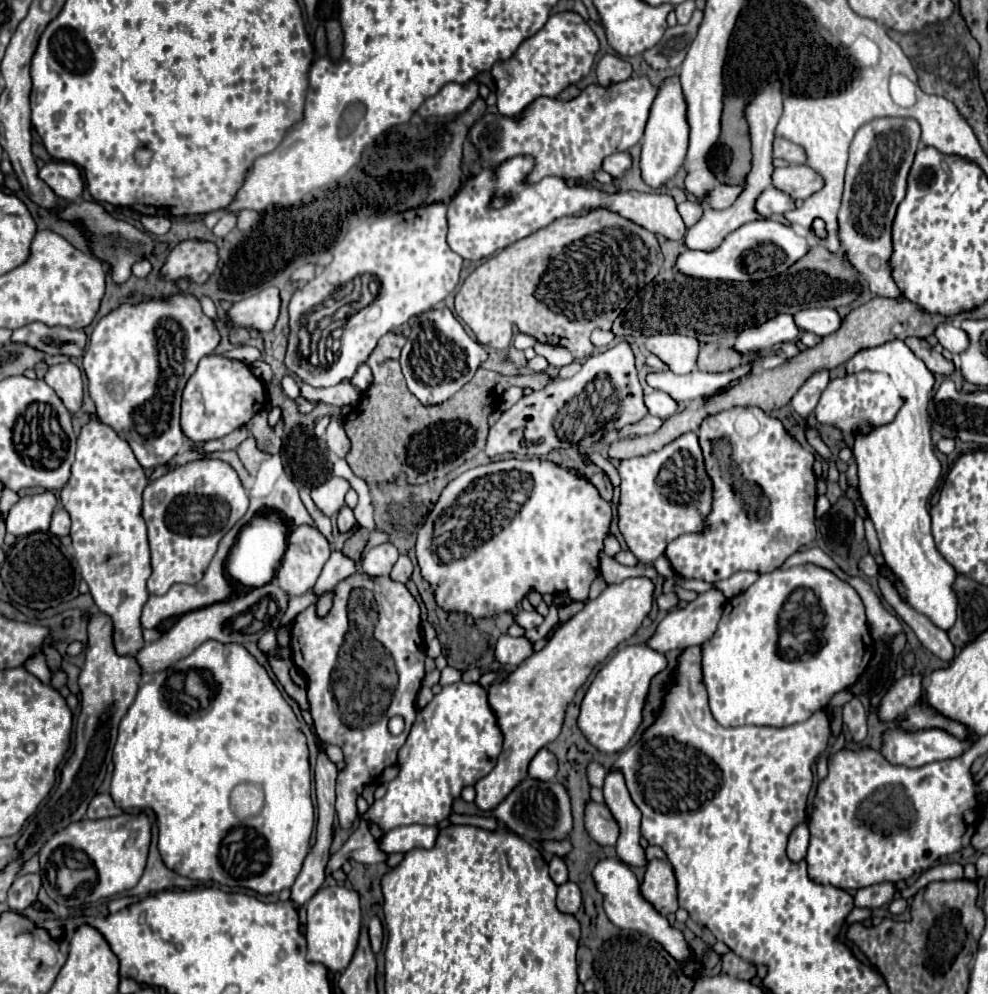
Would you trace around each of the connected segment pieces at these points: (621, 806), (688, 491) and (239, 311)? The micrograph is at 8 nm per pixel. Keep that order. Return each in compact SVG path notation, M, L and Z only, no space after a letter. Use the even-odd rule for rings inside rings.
M609 773L603 785L605 805L611 809L617 825L619 825L619 839L617 839L617 857L631 865L631 867L645 867L647 857L645 849L641 847L641 811L629 797L625 781L617 773Z
M695 433L681 435L681 439L675 439L673 443L665 445L657 453L621 461L619 475L621 475L621 495L617 505L617 523L619 523L621 535L625 537L627 547L639 559L637 567L653 569L655 559L665 553L667 545L673 539L685 533L703 533L705 519L711 513L711 505L713 505L713 481L705 471L703 453Z
M267 287L259 291L257 295L243 299L241 303L235 303L229 309L231 323L243 325L247 329L255 329L259 333L271 331L281 309L281 297L277 287Z

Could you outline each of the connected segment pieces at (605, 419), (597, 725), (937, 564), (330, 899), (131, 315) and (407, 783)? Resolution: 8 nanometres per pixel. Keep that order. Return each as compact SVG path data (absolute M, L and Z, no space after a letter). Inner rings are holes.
M621 341L613 349L591 355L581 371L569 379L553 379L539 391L523 395L509 411L503 411L489 429L485 455L489 459L507 453L545 457L553 449L577 447L581 451L597 445L603 433L639 423L649 413L643 401L643 385L637 377L635 357L629 343Z
M625 645L613 655L613 659L597 673L581 703L579 727L591 745L601 753L619 753L629 745L641 725L651 679L665 667L665 655L647 645Z
M899 339L885 343L885 347L873 347L861 351L845 363L847 373L863 369L883 369L891 375L893 385L905 397L905 407L897 413L897 419L885 427L873 429L869 435L855 437L855 461L859 467L859 493L875 523L881 551L887 567L895 575L901 597L929 621L949 631L957 619L957 593L953 589L957 571L937 551L931 535L929 519L929 497L941 477L941 463L935 457L931 443L929 423L929 395L935 387L935 375L915 353Z
M339 885L319 889L317 895L307 903L307 925L305 925L307 961L321 963L333 973L343 971L355 953L359 929L361 929L359 895L353 889Z
M175 293L171 297L147 299L141 303L121 303L95 325L83 355L83 369L89 381L89 395L95 401L97 415L111 425L133 449L143 469L167 465L185 443L179 427L181 393L187 379L197 369L201 357L213 353L221 335L215 323L201 311L199 299L191 293Z
M479 683L445 685L419 713L405 745L397 755L397 777L387 785L383 799L373 801L363 819L383 831L397 825L437 825L451 815L451 805L461 797L463 787L475 785L497 763L503 747L503 733L487 701L487 689Z

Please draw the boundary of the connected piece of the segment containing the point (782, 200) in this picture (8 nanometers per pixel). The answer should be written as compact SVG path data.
M767 187L757 199L757 211L761 211L763 217L783 215L791 209L795 209L795 201L777 187Z

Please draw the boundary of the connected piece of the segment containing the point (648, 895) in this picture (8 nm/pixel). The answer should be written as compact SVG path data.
M667 859L649 861L641 883L641 893L661 915L677 911L677 879Z

